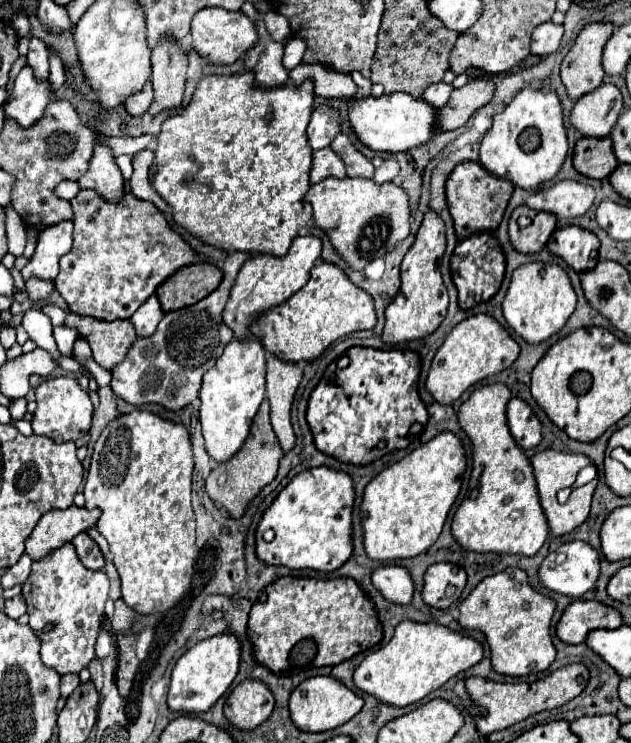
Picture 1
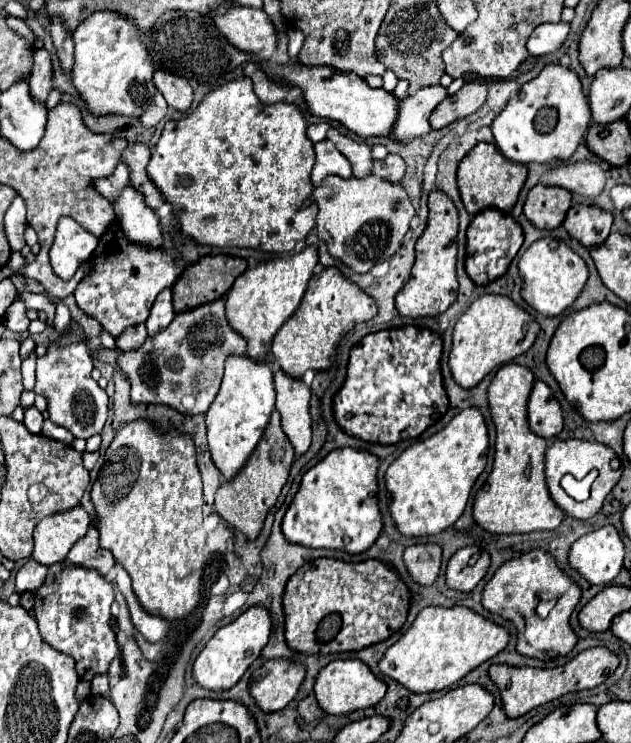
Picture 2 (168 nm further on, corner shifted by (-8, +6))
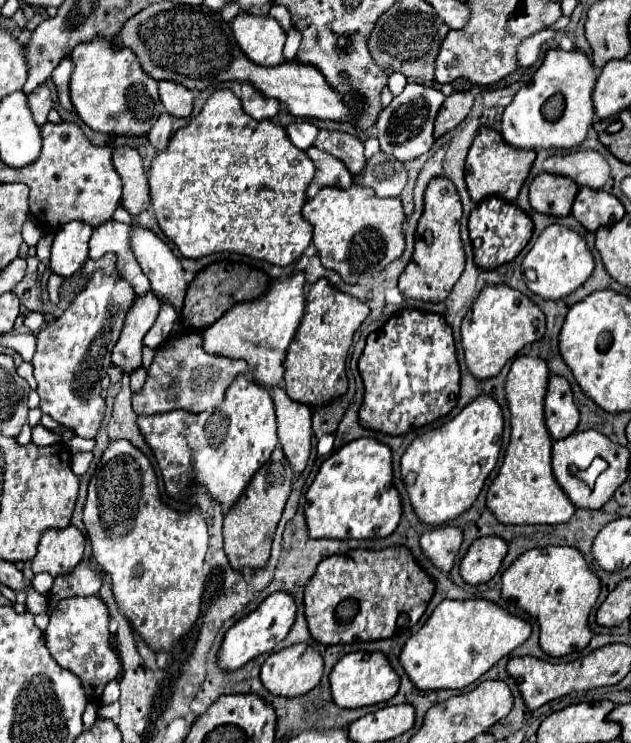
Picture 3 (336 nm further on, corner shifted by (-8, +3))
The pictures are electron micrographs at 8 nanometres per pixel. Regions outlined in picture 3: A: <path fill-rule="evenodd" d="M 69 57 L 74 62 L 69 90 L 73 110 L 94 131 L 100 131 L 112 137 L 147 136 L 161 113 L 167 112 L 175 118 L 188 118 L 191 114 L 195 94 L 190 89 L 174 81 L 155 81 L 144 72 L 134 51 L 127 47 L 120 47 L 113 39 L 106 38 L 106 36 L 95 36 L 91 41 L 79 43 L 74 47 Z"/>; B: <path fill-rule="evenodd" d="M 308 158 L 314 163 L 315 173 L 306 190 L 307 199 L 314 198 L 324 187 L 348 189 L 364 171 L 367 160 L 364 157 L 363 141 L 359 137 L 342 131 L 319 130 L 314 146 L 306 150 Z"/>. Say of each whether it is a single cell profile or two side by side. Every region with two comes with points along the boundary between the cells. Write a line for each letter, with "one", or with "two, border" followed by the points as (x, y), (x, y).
A: two, border (157, 81), (159, 100), (166, 111)
B: two, border (314, 146), (335, 156), (354, 177)

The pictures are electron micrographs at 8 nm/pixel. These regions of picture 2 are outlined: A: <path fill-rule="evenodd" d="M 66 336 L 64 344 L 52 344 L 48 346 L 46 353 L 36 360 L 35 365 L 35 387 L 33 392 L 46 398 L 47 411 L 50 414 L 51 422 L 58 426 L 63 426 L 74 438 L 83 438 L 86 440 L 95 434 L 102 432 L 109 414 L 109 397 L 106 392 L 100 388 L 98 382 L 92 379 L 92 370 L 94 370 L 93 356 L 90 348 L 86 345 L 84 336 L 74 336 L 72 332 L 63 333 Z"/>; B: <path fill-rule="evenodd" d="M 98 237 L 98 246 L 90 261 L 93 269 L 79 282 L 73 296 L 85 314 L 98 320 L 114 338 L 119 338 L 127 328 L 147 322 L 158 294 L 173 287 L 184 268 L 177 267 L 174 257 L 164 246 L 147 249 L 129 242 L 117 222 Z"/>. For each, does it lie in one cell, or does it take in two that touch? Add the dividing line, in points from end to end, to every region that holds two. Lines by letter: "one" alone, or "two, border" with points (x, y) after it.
A: one
B: one

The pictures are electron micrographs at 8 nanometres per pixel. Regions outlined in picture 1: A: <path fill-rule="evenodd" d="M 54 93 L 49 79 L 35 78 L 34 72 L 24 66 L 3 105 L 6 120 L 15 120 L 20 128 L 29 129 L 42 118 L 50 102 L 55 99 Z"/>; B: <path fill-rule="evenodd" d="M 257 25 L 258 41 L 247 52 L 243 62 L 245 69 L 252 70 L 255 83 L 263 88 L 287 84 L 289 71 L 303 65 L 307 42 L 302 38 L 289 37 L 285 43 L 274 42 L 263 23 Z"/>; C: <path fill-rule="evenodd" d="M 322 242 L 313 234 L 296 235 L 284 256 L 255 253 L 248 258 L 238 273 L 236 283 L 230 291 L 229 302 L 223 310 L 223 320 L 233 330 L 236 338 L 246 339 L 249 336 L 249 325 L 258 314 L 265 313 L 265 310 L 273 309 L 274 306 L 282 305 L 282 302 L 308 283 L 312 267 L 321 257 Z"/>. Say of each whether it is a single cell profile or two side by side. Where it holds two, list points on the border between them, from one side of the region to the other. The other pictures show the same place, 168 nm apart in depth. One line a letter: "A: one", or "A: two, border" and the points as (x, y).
A: one
B: two, border (285, 43), (283, 46), (282, 64), (288, 71)
C: one

